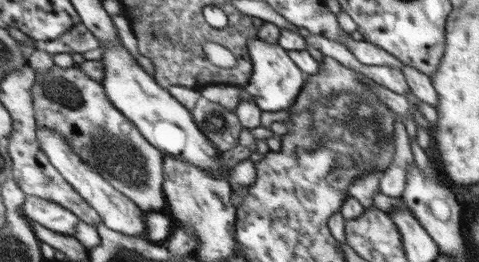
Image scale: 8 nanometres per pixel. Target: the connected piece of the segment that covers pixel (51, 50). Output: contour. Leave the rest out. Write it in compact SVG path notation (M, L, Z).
M81 23L75 25L66 35L59 37L57 40L44 42L41 49L47 54L75 54L84 55L85 52L98 49L101 42L91 34L91 31Z

